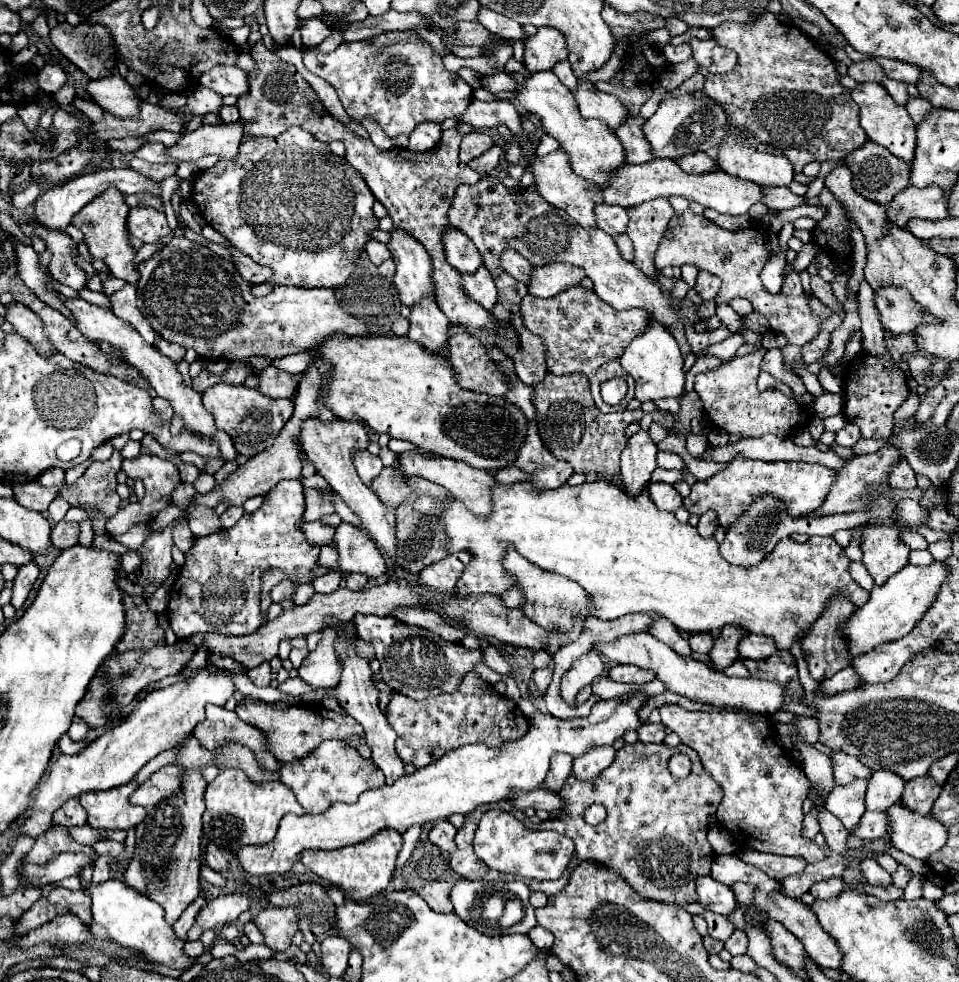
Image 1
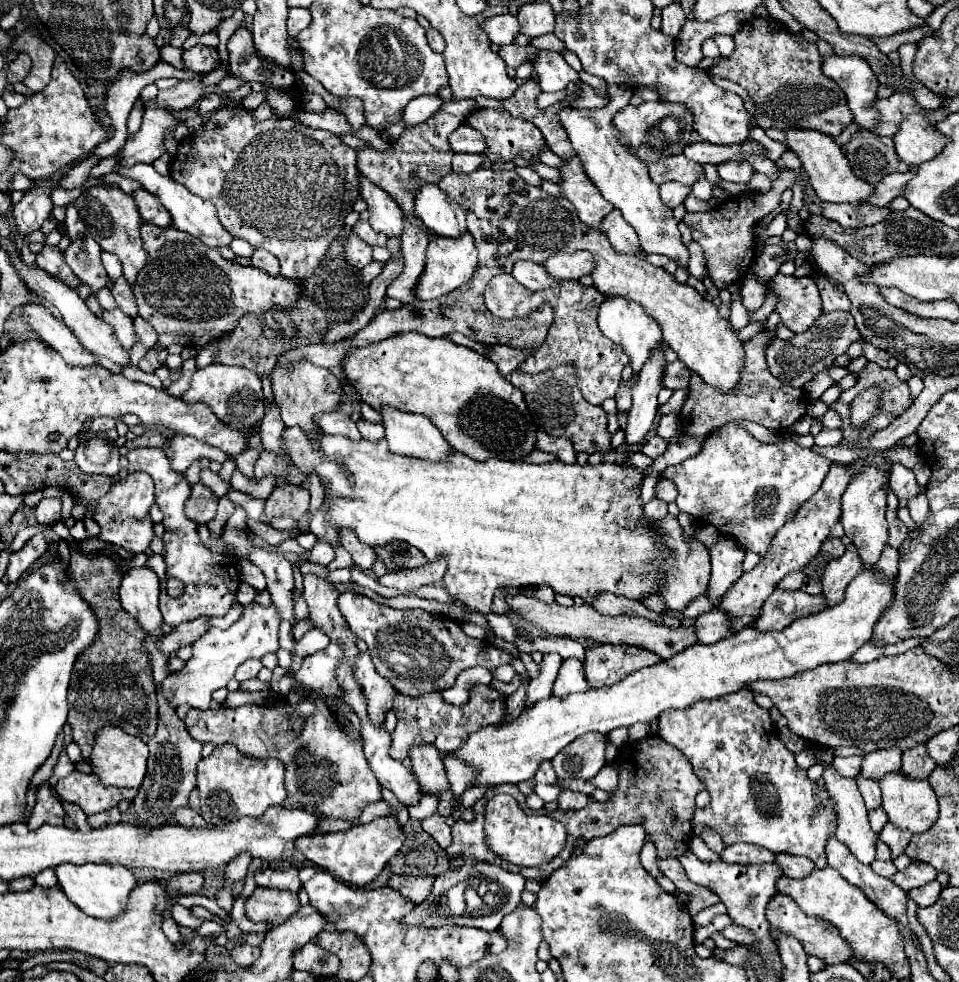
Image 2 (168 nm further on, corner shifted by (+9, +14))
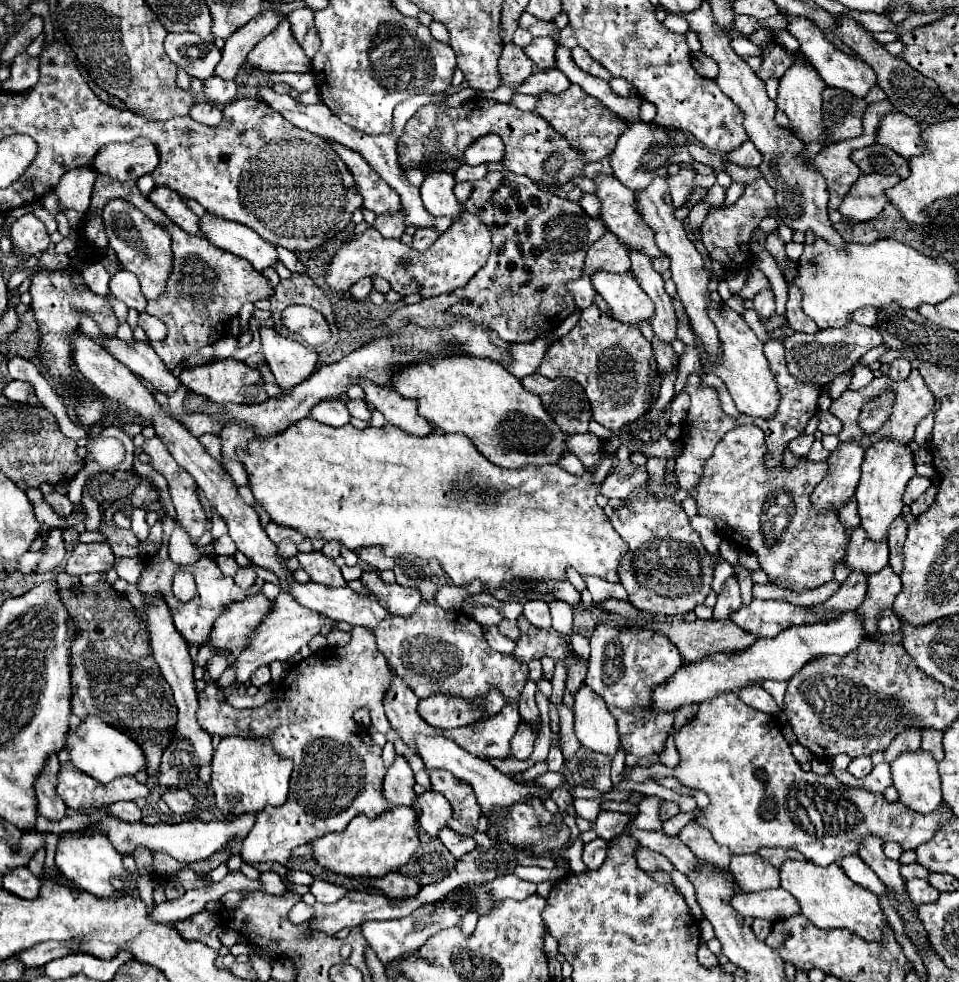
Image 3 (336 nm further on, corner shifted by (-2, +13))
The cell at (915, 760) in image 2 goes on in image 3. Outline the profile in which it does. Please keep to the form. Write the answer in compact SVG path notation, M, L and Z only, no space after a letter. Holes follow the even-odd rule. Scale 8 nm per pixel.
M923 729L923 741L921 741L921 749L927 749L933 753L933 757L937 761L943 759L943 745L941 745L941 737L943 731L939 729Z

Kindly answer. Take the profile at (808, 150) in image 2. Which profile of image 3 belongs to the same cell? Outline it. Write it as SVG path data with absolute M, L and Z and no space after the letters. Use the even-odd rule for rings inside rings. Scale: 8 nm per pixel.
M791 55L793 65L783 73L783 77L779 79L779 91L777 91L777 107L789 117L795 135L805 143L819 143L821 147L829 145L825 141L825 133L821 127L821 93L827 87L825 81L821 79L821 75L811 67L811 63L807 63L805 57L799 55Z

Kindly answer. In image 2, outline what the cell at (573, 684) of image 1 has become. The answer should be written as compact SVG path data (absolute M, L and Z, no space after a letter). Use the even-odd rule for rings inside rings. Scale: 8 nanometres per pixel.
M566 658L554 682L554 694L564 696L570 692L584 692L584 690L588 690L588 682L584 678L582 662L578 658Z

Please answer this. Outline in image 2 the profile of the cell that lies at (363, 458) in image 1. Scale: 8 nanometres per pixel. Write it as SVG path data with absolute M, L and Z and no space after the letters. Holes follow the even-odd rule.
M332 412L332 414L322 414L318 416L318 426L322 428L324 434L338 434L338 436L346 436L354 442L362 440L362 434L358 432L356 424L350 420L348 414L344 412Z

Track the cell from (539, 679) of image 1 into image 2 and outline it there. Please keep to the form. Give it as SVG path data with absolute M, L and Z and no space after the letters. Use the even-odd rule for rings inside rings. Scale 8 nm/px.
M520 686L514 694L508 696L508 718L520 714L520 706L524 706L524 702L526 702L526 686Z

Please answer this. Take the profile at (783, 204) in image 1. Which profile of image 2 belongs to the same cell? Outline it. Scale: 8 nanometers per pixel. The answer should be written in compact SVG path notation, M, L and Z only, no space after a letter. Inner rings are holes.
M724 162L718 166L718 174L722 180L730 180L730 182L744 182L750 184L752 176L754 176L754 168L750 162Z

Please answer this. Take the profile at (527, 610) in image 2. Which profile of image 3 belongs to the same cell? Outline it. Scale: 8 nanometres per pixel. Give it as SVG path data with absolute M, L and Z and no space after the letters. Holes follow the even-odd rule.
M697 619L695 623L685 623L685 621L671 621L671 623L647 623L647 627L659 627L659 631L663 631L663 635L667 635L675 647L679 649L681 657L683 659L689 659L693 663L697 661L703 661L715 653L737 653L737 651L743 651L747 647L751 647L759 635L753 635L753 633L747 633L745 629L741 629L739 625L735 625L733 621L719 621L715 623L713 619L711 621L703 621L703 619Z

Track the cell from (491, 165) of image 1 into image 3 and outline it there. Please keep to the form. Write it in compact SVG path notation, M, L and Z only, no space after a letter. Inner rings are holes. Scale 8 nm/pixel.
M459 165L457 171L455 171L455 181L461 183L461 181L477 181L477 179L483 179L487 173L487 165L479 165L479 167L471 167L471 165Z

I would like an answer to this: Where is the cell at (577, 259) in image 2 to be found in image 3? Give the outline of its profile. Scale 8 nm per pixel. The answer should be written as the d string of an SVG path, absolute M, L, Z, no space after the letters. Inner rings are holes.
M605 231L601 241L593 243L587 251L583 273L589 275L595 267L603 267L603 271L611 273L627 273L631 269L629 247L625 247L613 231Z

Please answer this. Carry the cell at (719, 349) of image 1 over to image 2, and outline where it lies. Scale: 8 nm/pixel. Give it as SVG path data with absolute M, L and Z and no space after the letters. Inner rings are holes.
M736 300L736 302L738 302L738 314L732 310L732 318L730 318L730 324L732 324L732 330L734 330L734 332L738 332L738 330L744 328L746 324L750 324L750 320L748 320L748 310L742 306L740 300Z

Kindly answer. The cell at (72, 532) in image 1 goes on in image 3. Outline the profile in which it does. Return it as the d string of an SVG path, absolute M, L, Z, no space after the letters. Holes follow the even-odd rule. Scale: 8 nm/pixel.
M47 493L43 495L43 499L57 511L57 513L71 513L73 511L73 503L67 499L67 495L61 495L61 493Z

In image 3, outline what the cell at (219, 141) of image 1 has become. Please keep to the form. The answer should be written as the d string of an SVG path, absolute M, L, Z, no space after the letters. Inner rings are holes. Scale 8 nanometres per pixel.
M135 139L129 143L109 143L97 151L91 167L109 175L115 181L137 181L139 177L151 173L159 163L155 145L149 139Z

